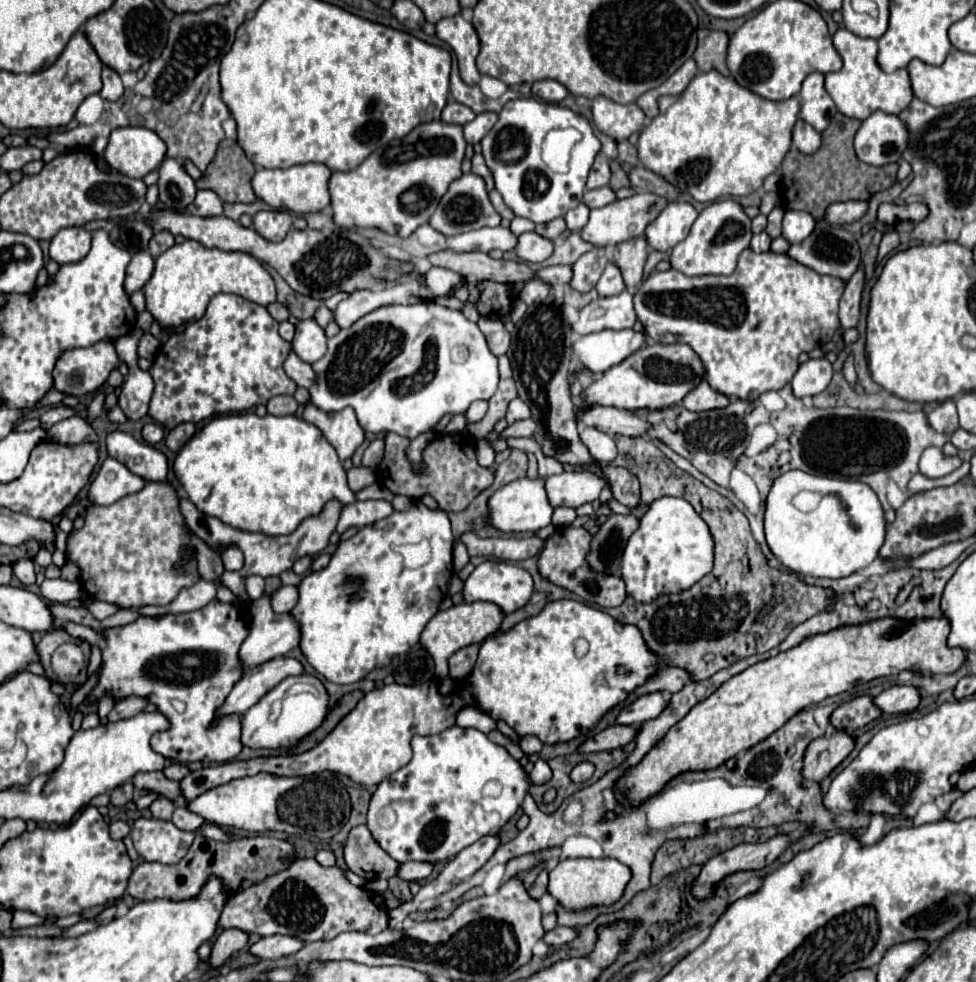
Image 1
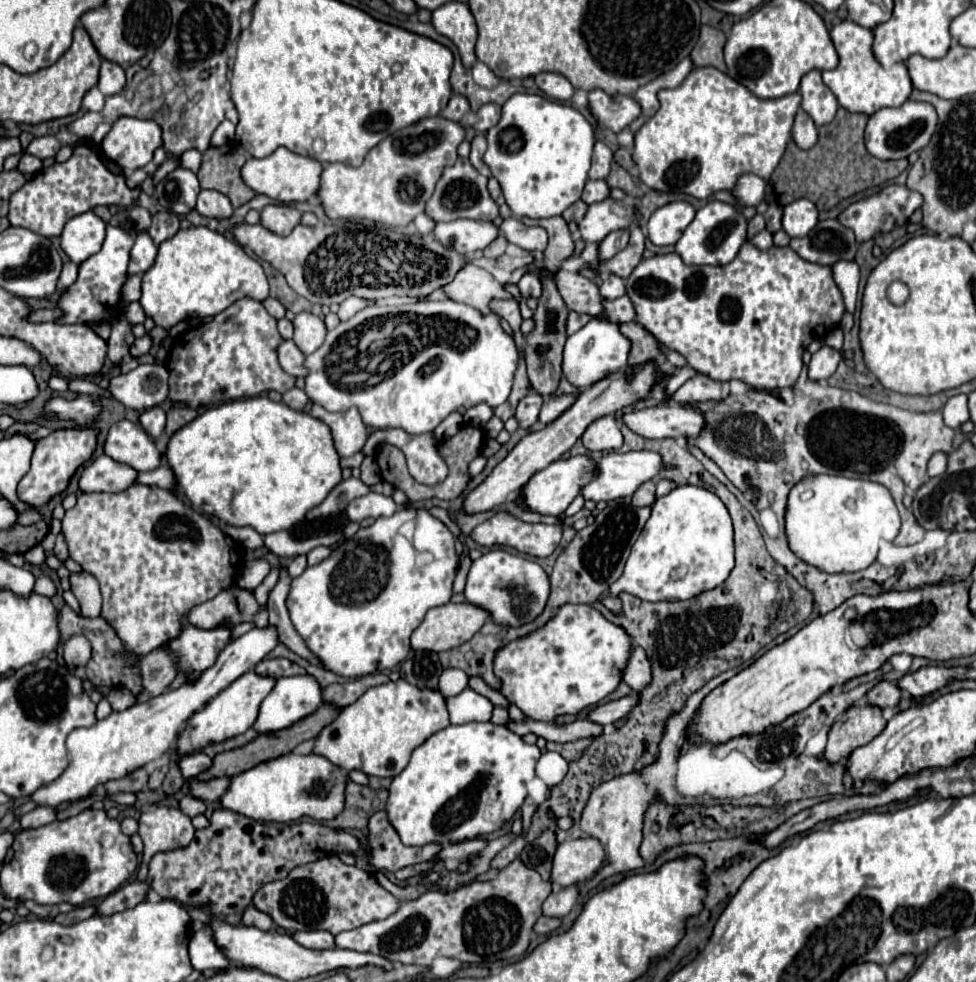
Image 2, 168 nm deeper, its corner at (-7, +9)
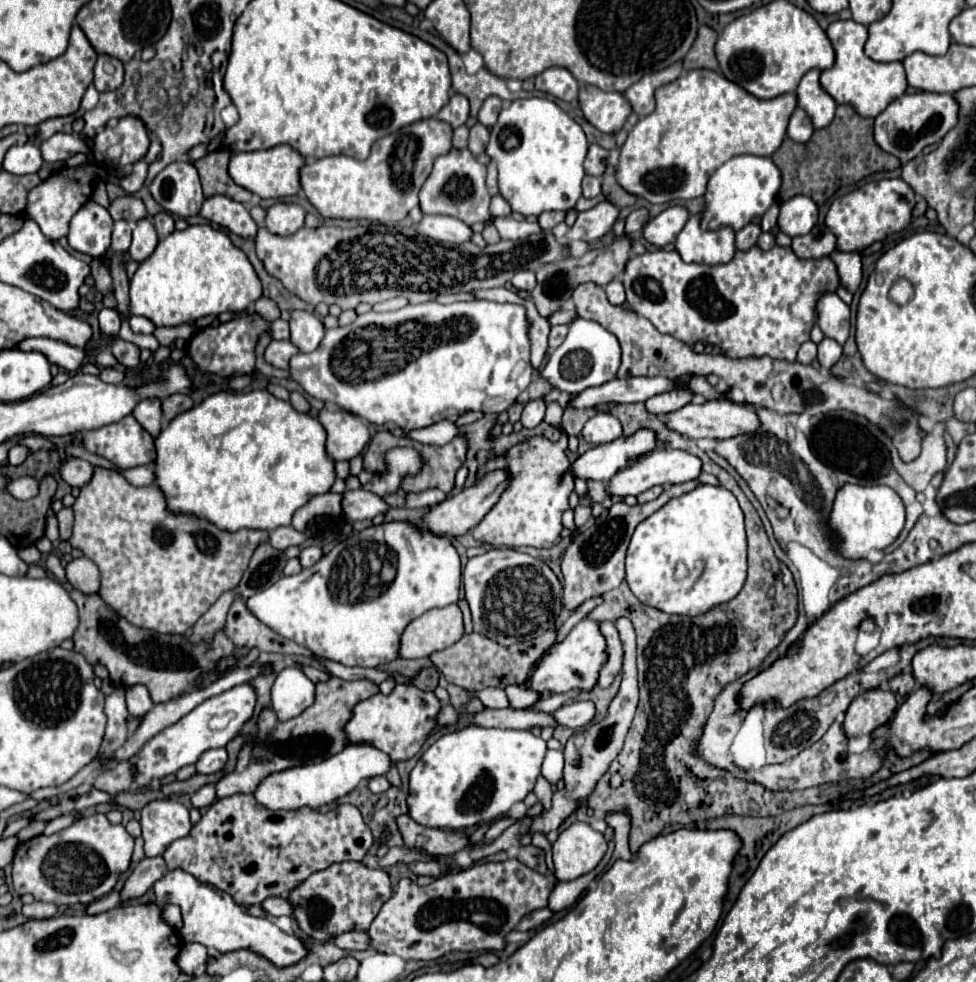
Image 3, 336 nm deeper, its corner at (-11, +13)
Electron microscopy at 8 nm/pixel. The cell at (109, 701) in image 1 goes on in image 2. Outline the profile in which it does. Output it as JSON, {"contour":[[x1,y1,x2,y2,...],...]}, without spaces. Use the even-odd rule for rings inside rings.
{"contour":[[135,483,135,485,131,485,129,489,125,489,121,493,83,493,77,499,77,505,65,513,65,519,63,519,63,535,65,535,65,541,69,545,69,557,73,561,77,561,83,567,83,571,95,575,97,581,99,581,99,585,101,585,101,595,103,595,103,611,101,611,101,617,105,621,109,621,109,625,113,625,113,629,121,637,125,649,129,649,129,653,133,653,137,657,141,657,145,653,151,653,153,649,157,649,157,645,163,645,169,639,177,637,179,631,181,631,181,623,185,621,185,613,193,605,199,605,199,603,203,603,207,599,213,599,219,591,231,587,235,583,237,575,239,575,239,567,243,565,241,563,241,547,239,547,237,541,233,541,219,527,215,527,209,519,205,519,201,513,197,513,185,501,181,501,175,493,171,493,167,489,151,487,151,485,141,485,141,483]]}

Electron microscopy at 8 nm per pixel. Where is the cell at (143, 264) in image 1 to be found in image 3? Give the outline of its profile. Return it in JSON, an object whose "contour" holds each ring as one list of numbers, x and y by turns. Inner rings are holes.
{"contour":[[149,219,137,221,137,225,133,229,133,241,129,247,129,257,135,259,137,263,141,263,143,259,147,259,155,251,157,241,159,241,159,237,157,237,151,221]]}

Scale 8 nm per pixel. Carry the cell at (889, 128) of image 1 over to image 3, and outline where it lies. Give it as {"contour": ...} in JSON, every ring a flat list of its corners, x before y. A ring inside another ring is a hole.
{"contour":[[913,93,903,95,887,105,887,109,875,117,875,141,877,145,899,157,901,165,915,159,925,147,939,143,953,125,957,125,957,99,949,93]]}

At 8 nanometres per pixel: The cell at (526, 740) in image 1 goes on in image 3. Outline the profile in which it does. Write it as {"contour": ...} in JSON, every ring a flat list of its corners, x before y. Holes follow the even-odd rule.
{"contour":[[507,685,507,687,505,687,505,693,507,693,507,697,509,697,513,709,529,707,529,705,533,705,533,703,541,697,541,693,531,691,531,689,525,691,525,689,521,689,519,685]]}

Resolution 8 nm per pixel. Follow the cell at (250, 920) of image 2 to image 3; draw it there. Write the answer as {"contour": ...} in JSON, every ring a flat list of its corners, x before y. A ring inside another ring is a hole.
{"contour":[[269,897,263,901,263,909,273,915,273,917,281,917,281,915,291,915,293,913,293,905,289,905,289,899,285,897]]}

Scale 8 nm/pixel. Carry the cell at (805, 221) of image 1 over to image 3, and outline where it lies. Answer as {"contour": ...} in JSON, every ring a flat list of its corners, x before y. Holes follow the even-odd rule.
{"contour":[[797,195,781,203,777,225,789,237,807,235,815,223,817,223,817,205,807,195]]}

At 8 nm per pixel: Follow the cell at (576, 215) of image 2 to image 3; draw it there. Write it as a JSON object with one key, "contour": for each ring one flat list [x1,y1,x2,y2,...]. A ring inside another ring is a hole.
{"contour":[[551,211,551,213,541,213,537,217,537,223,541,225,541,229,553,229,555,225,559,225,561,221,565,219,565,213,563,211]]}

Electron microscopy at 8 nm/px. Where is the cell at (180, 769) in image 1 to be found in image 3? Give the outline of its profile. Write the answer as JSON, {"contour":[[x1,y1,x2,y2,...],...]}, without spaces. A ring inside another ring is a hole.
{"contour":[[223,747,221,749,209,749,197,761,197,771,199,773,217,773,225,767,225,763,227,763,227,751]]}

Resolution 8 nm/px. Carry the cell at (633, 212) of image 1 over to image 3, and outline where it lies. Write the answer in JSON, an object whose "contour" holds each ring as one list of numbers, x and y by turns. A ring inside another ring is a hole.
{"contour":[[603,201,593,209,577,215,577,221,567,233,567,239,569,241,583,239,587,243,593,243,611,231,613,223,617,221,617,215,619,215,619,209,613,203]]}

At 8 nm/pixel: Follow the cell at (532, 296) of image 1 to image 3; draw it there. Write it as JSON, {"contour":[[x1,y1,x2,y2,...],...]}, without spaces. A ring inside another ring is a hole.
{"contour":[[521,269,521,271,517,271,515,273,515,277,511,279,511,283,513,283,513,287,515,287,515,291,531,291,533,287,535,287,535,273,531,273,531,271,527,271,527,269]]}

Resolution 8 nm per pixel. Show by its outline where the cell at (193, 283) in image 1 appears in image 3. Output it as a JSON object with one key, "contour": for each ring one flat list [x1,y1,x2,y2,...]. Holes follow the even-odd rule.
{"contour":[[189,225,185,231,173,231,169,237,159,239,153,255,139,263,135,275,129,279,129,313,149,317,157,327,177,327,193,323,205,315,245,311,261,297,261,291,261,281,257,279,249,259,223,231,217,231,211,225]]}

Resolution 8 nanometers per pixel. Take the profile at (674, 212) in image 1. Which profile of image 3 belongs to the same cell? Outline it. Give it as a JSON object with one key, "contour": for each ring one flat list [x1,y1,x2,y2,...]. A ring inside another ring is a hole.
{"contour":[[669,207,663,213,659,213,657,217,653,217,645,227,643,227,643,237,645,241,649,241,655,247,665,247,669,243,675,241,675,237,679,235,679,231,683,229,683,225,687,223,687,209,685,207]]}

